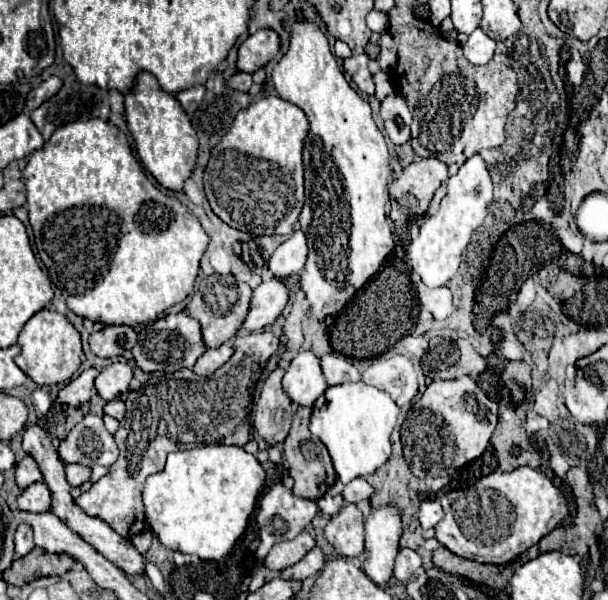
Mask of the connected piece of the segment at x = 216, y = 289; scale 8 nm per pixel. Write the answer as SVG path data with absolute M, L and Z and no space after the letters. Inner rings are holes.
M211 274L201 280L197 292L193 294L191 302L187 304L187 314L191 318L199 320L201 332L203 332L203 342L207 348L217 348L235 336L235 332L241 328L243 320L247 318L251 294L253 294L253 290L243 282L237 282L231 274L229 276Z

